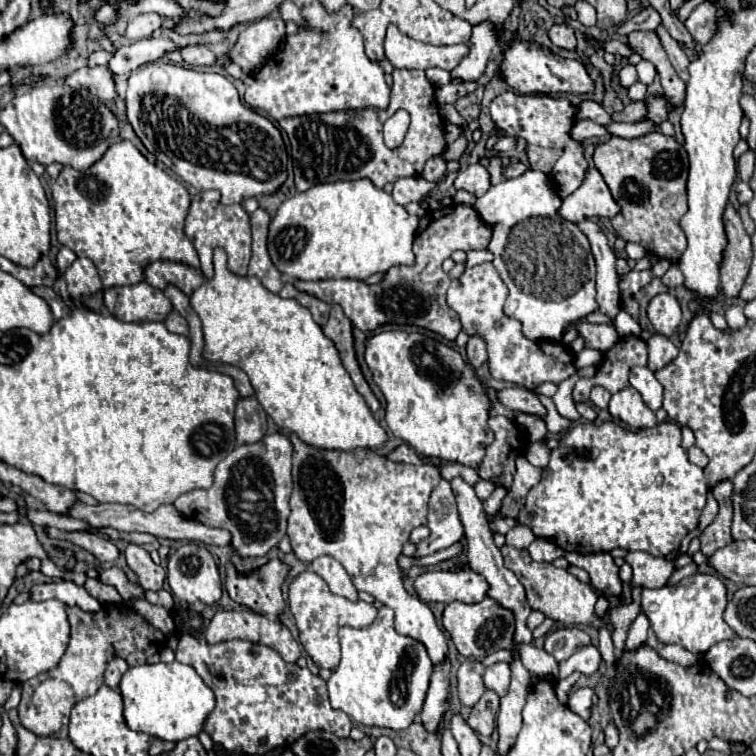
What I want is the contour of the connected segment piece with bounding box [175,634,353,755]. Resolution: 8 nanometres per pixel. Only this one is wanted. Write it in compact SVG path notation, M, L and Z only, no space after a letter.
M181 634L175 659L191 664L215 692L217 706L205 720L203 730L229 752L267 754L275 748L291 746L313 730L333 732L341 738L347 738L351 732L351 718L331 708L325 680L307 668L285 662L273 648L249 640L227 640L210 646L203 638Z

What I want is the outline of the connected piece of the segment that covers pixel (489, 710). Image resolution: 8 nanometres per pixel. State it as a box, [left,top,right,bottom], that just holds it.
[467,690,499,736]

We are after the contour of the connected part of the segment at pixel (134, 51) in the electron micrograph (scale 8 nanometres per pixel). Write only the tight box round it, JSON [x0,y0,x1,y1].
[107,36,177,74]

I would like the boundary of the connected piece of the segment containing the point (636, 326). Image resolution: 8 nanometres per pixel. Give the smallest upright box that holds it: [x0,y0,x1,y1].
[614,309,642,338]

